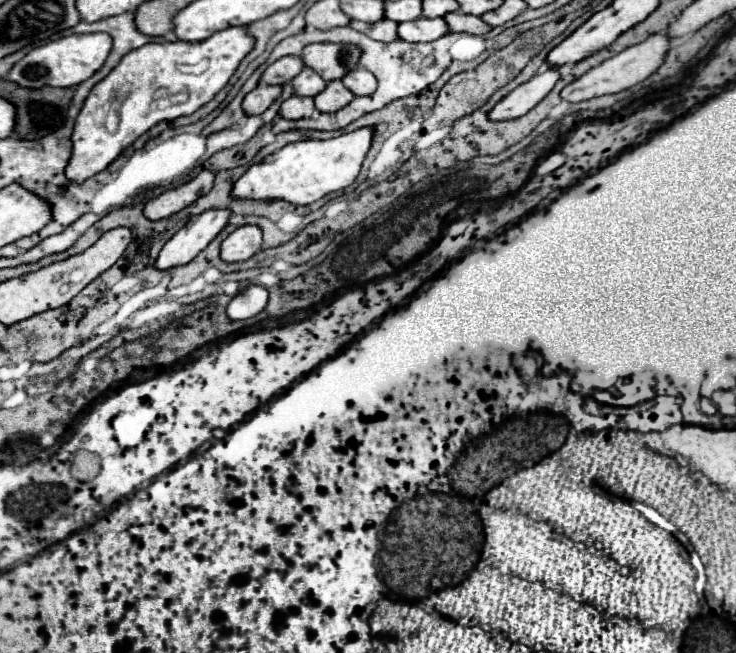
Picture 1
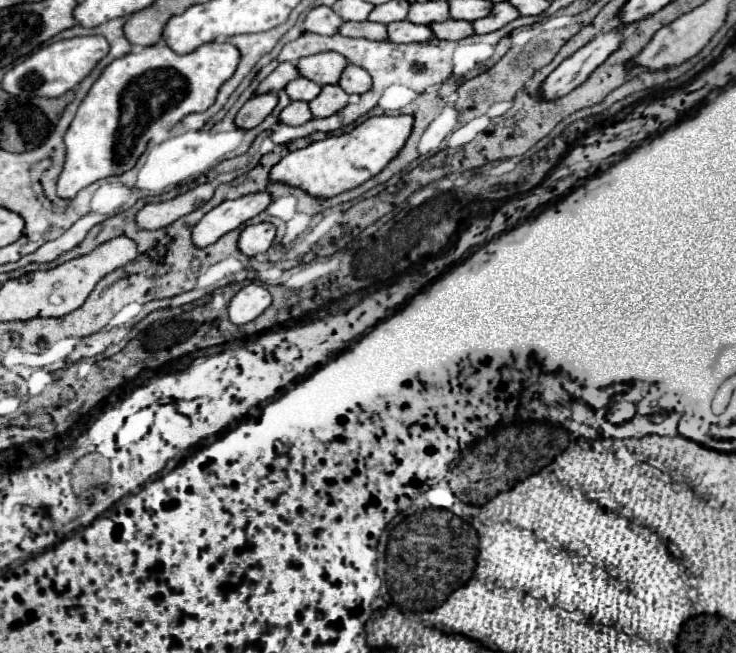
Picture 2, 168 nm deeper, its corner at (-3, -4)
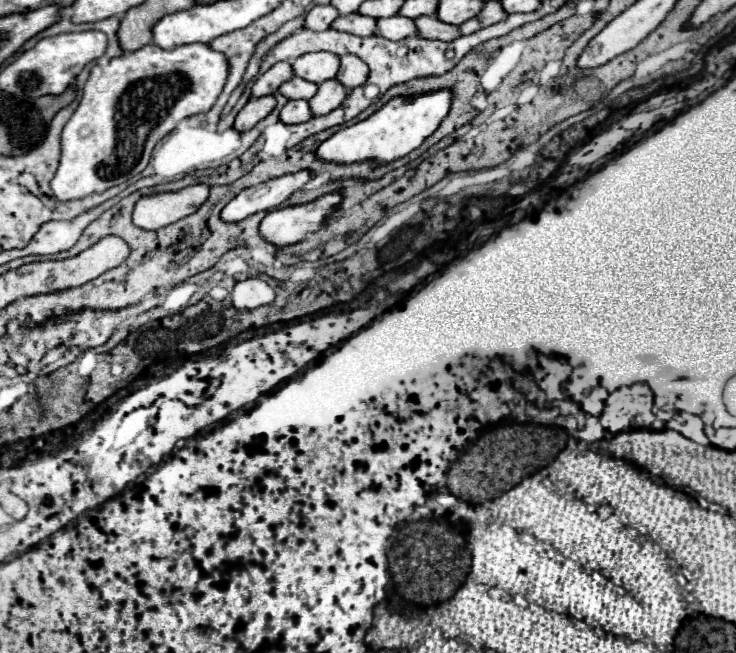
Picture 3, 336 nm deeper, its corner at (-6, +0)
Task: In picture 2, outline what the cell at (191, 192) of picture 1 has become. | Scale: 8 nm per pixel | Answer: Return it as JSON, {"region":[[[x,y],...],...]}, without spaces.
{"region":[[[205,182],[173,200],[159,202],[159,204],[147,204],[137,212],[137,226],[143,230],[165,228],[173,224],[175,220],[179,220],[181,216],[197,210],[201,204],[205,204],[213,196],[213,192],[215,192],[213,184]]]}

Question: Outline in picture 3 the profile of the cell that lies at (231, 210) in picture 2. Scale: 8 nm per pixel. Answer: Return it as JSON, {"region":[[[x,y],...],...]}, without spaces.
{"region":[[[302,170],[296,174],[286,174],[248,190],[242,190],[236,198],[232,198],[220,212],[222,222],[240,222],[256,212],[268,212],[288,200],[288,196],[300,190],[310,180],[310,172]]]}

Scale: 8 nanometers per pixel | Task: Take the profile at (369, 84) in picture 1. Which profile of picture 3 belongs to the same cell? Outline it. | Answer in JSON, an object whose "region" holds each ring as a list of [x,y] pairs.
{"region":[[[354,54],[340,56],[340,70],[338,70],[336,80],[344,84],[348,90],[362,86],[368,80],[368,76],[370,76],[370,68],[358,56]]]}

